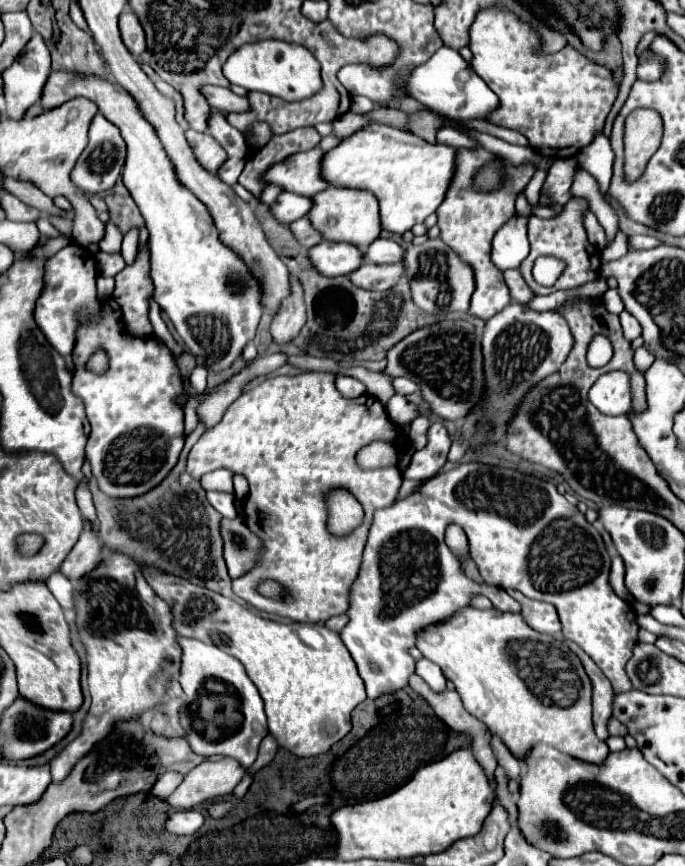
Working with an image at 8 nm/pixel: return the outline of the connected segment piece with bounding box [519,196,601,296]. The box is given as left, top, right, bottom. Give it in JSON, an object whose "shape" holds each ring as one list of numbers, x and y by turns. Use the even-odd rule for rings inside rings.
{"shape":[[573,196,565,206,563,210,553,216,553,218,537,218,537,216,529,216,527,220,527,230,529,230,529,244,531,244,531,252,529,256,521,262,521,274,527,282,527,286,533,290,533,294,539,294,539,296,545,296,545,294,551,294,555,290,573,290,577,286,583,286,587,282,595,282,599,278,599,268,601,268,601,252,597,246,589,244,587,240,587,234,585,234,585,226,583,226,583,216,585,212,589,210,589,202,585,202,585,198,577,198],[539,256,555,256,555,258,561,258,565,262,565,270,561,274,561,278,551,286,551,288,545,288,545,286,539,286,533,276,531,276,531,268,533,268,533,262,539,258]]}

